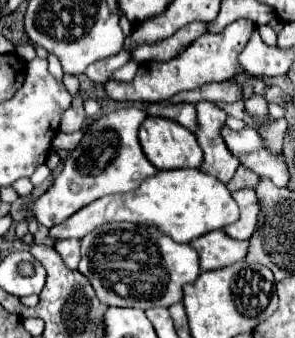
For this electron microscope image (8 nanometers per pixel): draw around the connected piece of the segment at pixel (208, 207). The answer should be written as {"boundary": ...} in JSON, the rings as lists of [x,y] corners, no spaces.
{"boundary":[[[193,168],[163,170],[147,178],[135,192],[103,196],[91,202],[89,206],[81,208],[77,214],[69,216],[69,220],[53,226],[49,230],[49,236],[53,240],[63,240],[63,238],[81,240],[99,224],[123,222],[123,220],[143,226],[155,226],[175,242],[191,242],[207,232],[221,230],[233,224],[235,220],[239,220],[239,206],[221,180],[215,180],[213,176],[207,176],[201,170],[193,170]]]}

